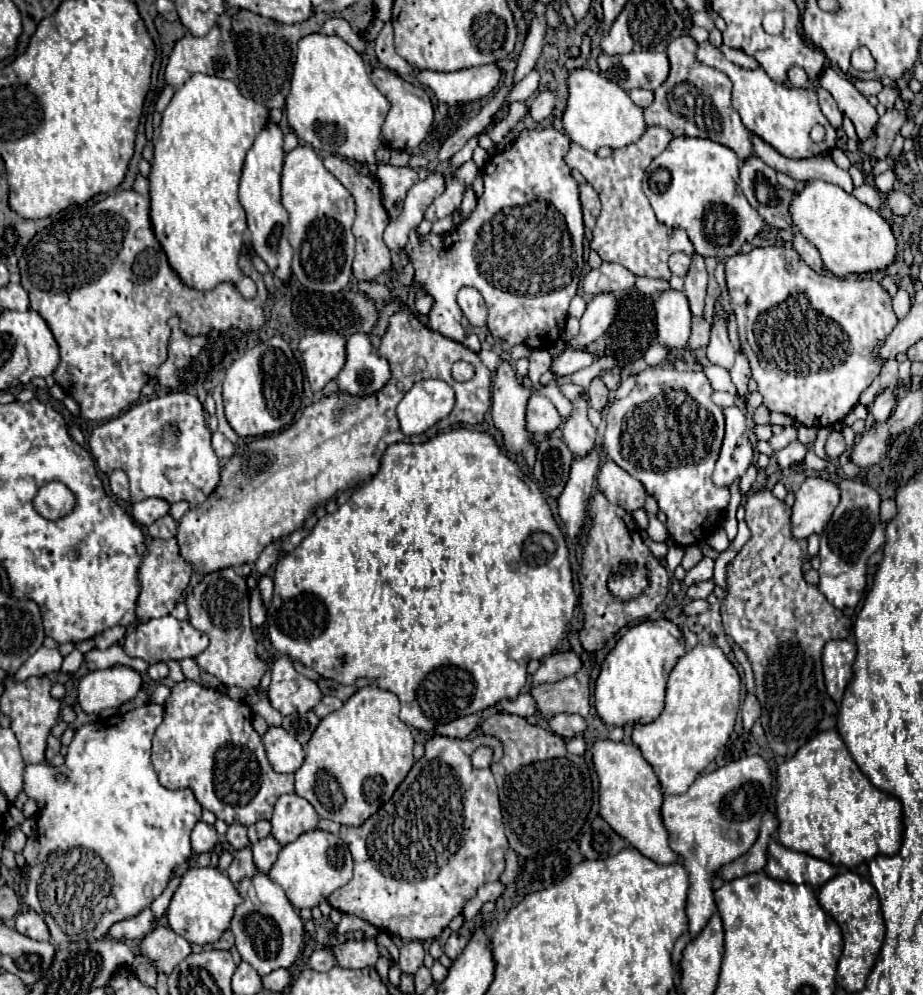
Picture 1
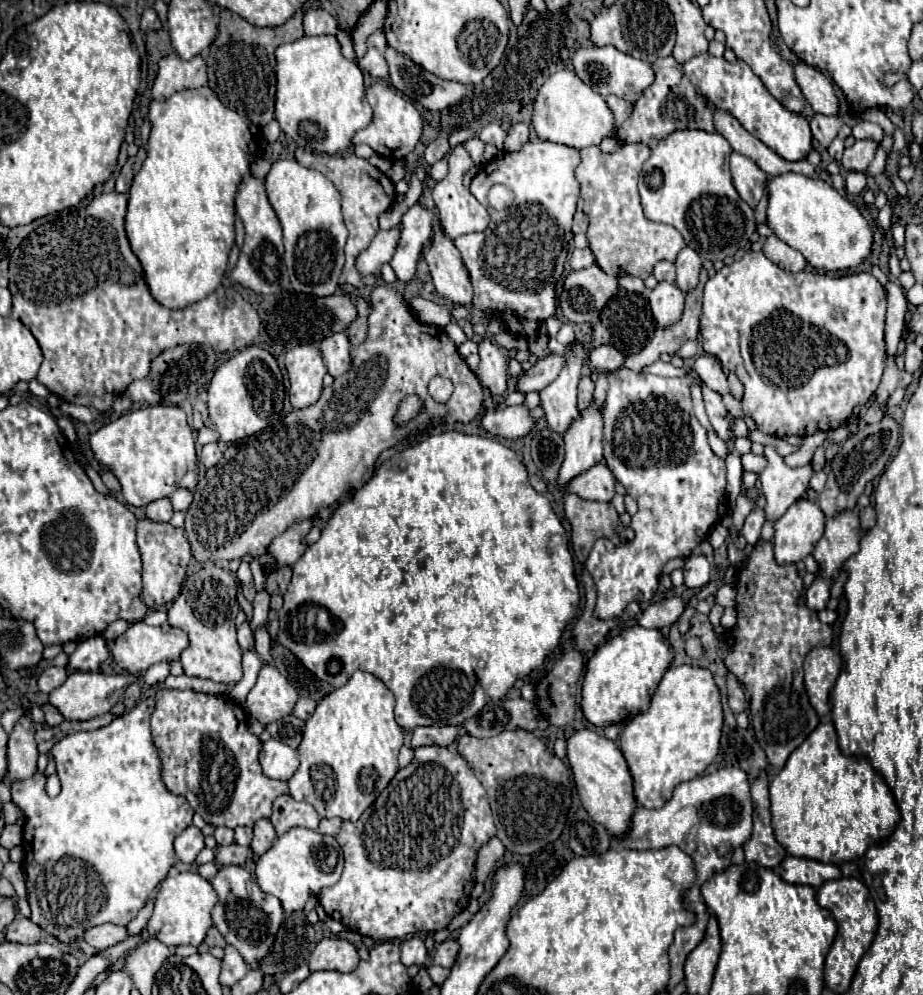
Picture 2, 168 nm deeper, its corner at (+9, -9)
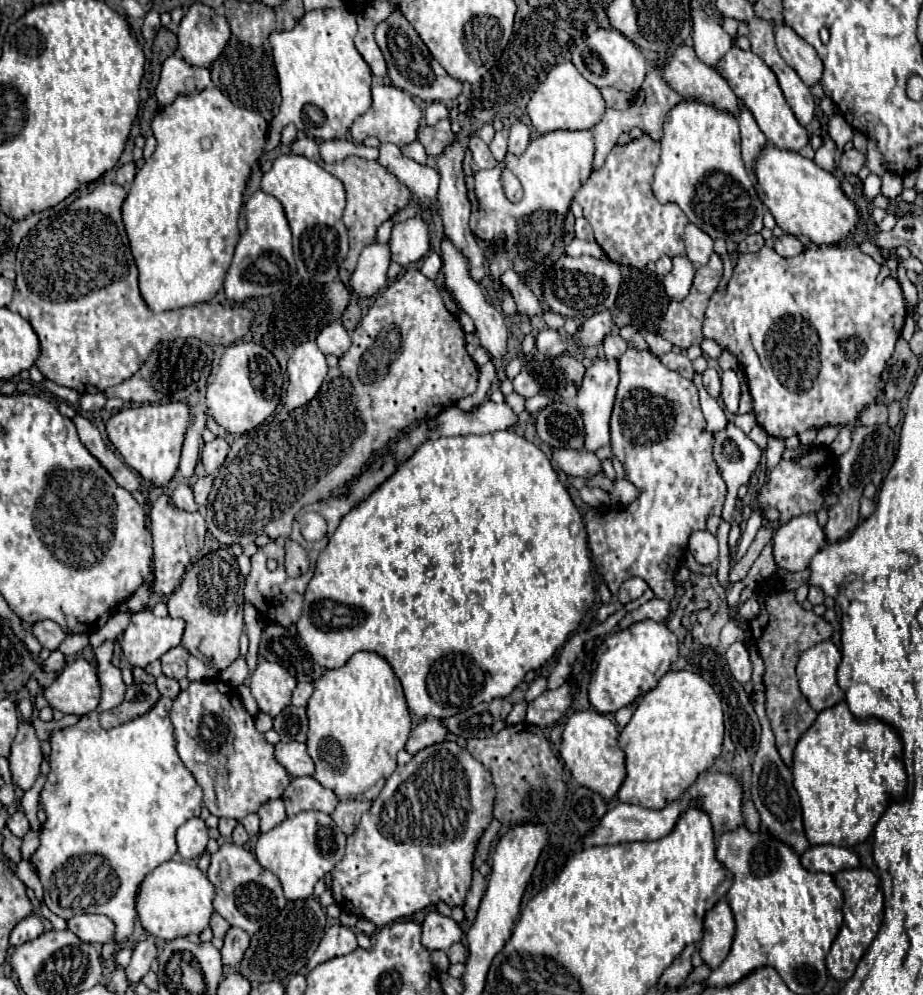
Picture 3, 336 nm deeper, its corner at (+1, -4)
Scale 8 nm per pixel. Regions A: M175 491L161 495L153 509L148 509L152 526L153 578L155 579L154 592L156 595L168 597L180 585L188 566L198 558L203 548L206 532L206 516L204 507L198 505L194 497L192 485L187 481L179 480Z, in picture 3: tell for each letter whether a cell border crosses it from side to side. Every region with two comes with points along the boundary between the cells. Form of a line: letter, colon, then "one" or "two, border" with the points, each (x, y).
A: two, border (170, 493), (171, 501), (176, 507), (188, 511), (202, 512)

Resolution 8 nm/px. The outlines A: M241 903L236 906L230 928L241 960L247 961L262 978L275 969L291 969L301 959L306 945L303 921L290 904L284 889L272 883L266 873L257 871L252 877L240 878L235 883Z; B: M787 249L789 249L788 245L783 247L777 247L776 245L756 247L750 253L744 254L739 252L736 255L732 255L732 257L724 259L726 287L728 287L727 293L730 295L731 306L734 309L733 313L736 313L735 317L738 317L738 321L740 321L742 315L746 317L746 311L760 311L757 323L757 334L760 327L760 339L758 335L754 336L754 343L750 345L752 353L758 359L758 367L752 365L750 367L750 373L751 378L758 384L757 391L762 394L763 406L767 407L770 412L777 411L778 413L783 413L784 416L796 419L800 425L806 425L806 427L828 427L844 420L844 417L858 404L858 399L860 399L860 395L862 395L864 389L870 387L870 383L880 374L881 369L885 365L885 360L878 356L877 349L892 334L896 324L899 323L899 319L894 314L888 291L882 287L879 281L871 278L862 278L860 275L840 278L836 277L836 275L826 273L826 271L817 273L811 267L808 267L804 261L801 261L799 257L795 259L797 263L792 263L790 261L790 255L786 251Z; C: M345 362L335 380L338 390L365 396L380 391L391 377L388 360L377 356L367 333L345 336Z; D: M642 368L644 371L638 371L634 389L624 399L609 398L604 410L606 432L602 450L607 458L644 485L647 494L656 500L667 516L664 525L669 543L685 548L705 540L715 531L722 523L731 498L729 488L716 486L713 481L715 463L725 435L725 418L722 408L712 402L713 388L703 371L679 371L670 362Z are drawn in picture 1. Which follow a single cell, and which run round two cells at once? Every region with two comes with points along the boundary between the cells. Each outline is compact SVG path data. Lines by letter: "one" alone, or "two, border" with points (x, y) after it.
A: one
B: one
C: one
D: one

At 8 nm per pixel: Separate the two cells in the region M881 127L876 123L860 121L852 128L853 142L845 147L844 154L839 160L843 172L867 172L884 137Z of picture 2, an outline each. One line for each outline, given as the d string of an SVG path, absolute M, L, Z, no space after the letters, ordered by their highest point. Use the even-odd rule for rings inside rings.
M860 121L858 125L852 128L852 137L853 141L861 140L864 138L869 138L872 140L876 140L876 142L880 143L882 138L884 137L884 131L882 126L879 124L874 124L872 122Z
M869 138L853 141L845 147L844 154L839 160L843 172L866 173L878 148L880 148L880 143Z

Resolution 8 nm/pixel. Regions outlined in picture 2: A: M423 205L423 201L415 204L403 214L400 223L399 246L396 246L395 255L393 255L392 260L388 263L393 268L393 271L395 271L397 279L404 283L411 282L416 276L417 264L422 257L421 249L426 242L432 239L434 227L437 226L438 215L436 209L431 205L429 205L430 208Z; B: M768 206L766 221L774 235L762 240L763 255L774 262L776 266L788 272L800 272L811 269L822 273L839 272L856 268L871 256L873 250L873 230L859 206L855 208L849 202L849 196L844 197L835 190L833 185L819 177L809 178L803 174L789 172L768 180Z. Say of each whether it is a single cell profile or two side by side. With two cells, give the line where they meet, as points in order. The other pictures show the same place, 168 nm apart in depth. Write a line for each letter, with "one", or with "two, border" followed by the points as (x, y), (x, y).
A: one
B: two, border (773, 235), (794, 247), (802, 255), (809, 267)

